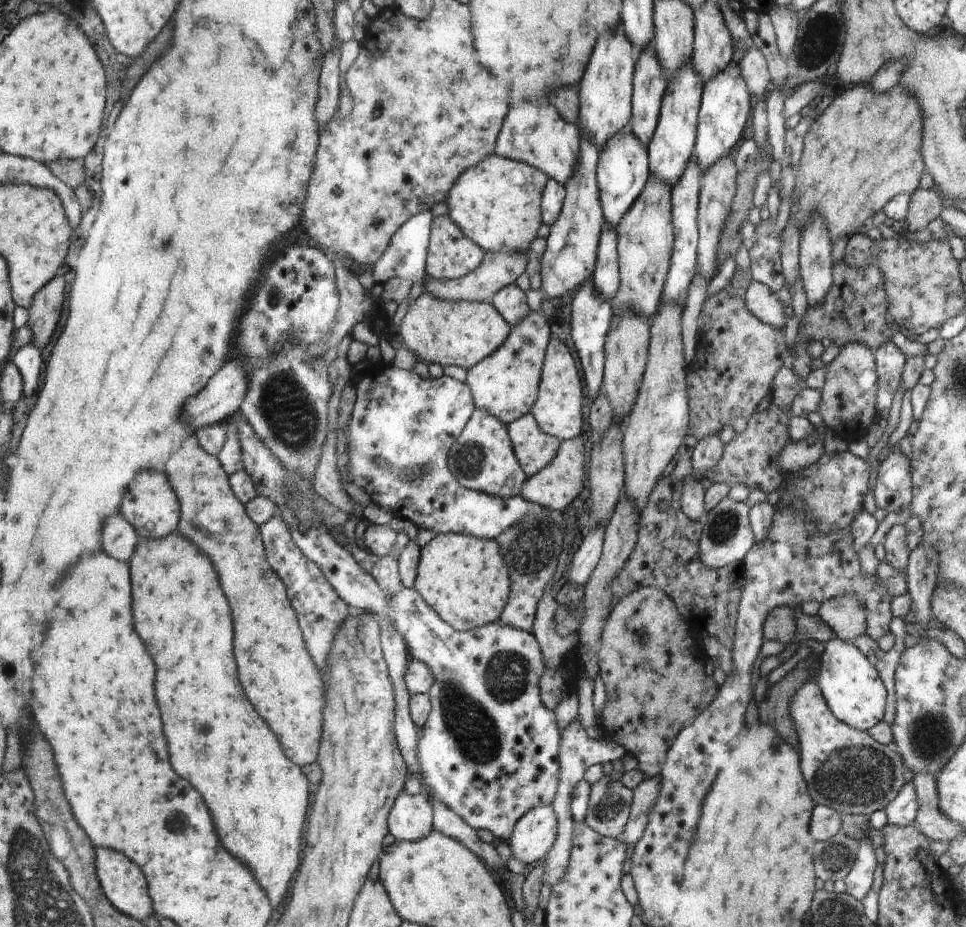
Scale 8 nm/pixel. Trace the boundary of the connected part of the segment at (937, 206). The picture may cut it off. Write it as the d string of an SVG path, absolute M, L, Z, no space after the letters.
M916 189L911 194L909 209L905 220L908 223L908 230L911 232L921 231L928 226L928 223L940 216L944 208L944 198L932 189Z

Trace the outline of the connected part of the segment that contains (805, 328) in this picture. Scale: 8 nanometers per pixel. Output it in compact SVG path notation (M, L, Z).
M838 262L834 268L835 284L819 305L810 305L801 320L797 339L794 343L791 369L802 383L806 380L812 369L812 361L808 355L808 342L830 338L831 342L843 347L847 342L860 341L873 352L881 344L891 340L891 331L894 325L886 322L885 314L888 312L887 294L885 293L885 278L879 266L872 263L867 267L855 267Z

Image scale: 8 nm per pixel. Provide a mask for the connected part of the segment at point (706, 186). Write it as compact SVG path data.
M732 156L720 157L714 165L707 171L703 171L701 178L700 196L697 208L697 223L699 232L699 241L697 246L698 262L697 272L700 273L705 281L711 281L712 276L716 274L716 249L720 242L720 235L724 221L728 218L730 207L734 195L736 194L736 179L738 167L734 166Z

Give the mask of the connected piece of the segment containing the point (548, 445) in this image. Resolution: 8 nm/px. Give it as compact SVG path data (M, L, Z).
M531 412L507 425L507 431L514 456L527 477L534 476L541 468L550 465L556 456L560 440L542 432Z

